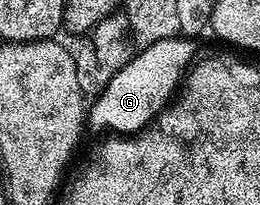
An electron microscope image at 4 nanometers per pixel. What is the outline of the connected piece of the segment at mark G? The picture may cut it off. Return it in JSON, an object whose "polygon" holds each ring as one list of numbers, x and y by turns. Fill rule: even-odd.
{"polygon":[[183,35,157,40,135,59,128,61,108,85,94,98,87,111,87,123,92,131,131,135,140,132,172,100,190,63,194,60,197,43]]}

